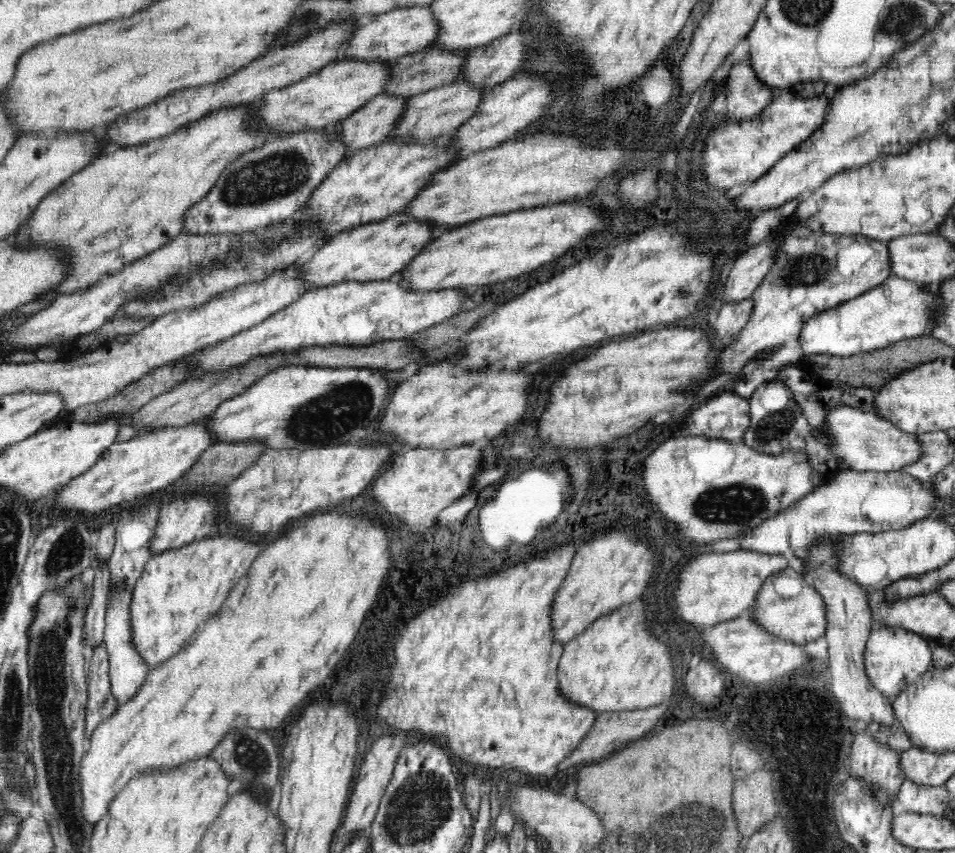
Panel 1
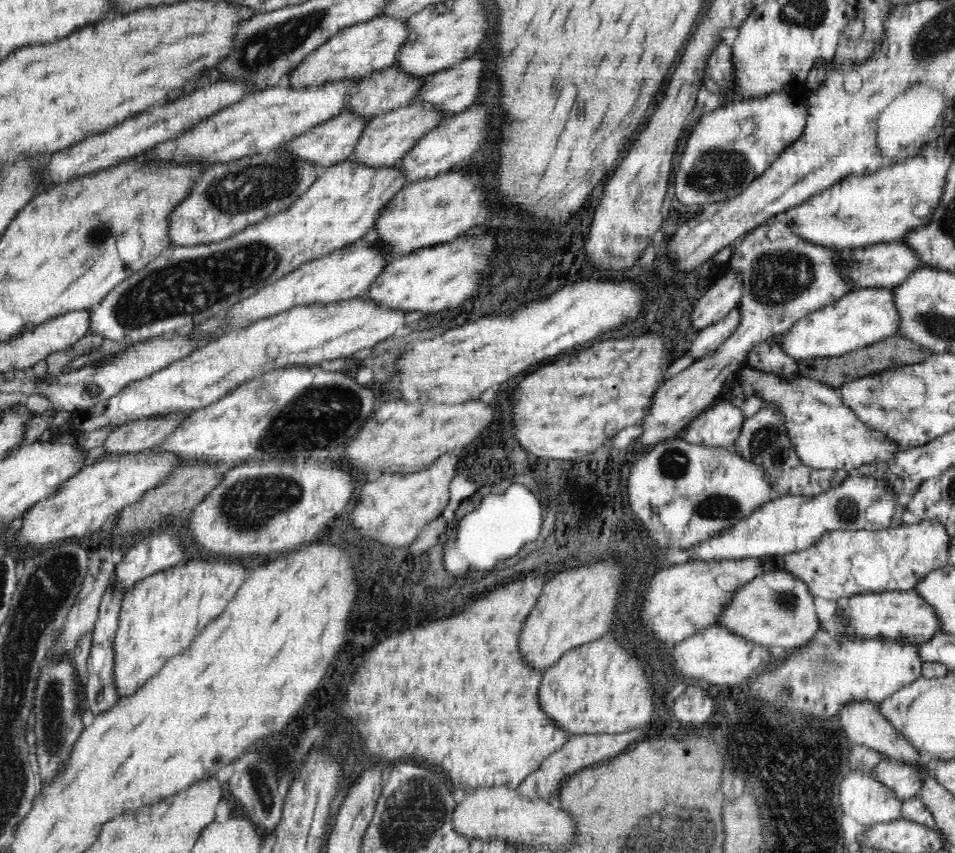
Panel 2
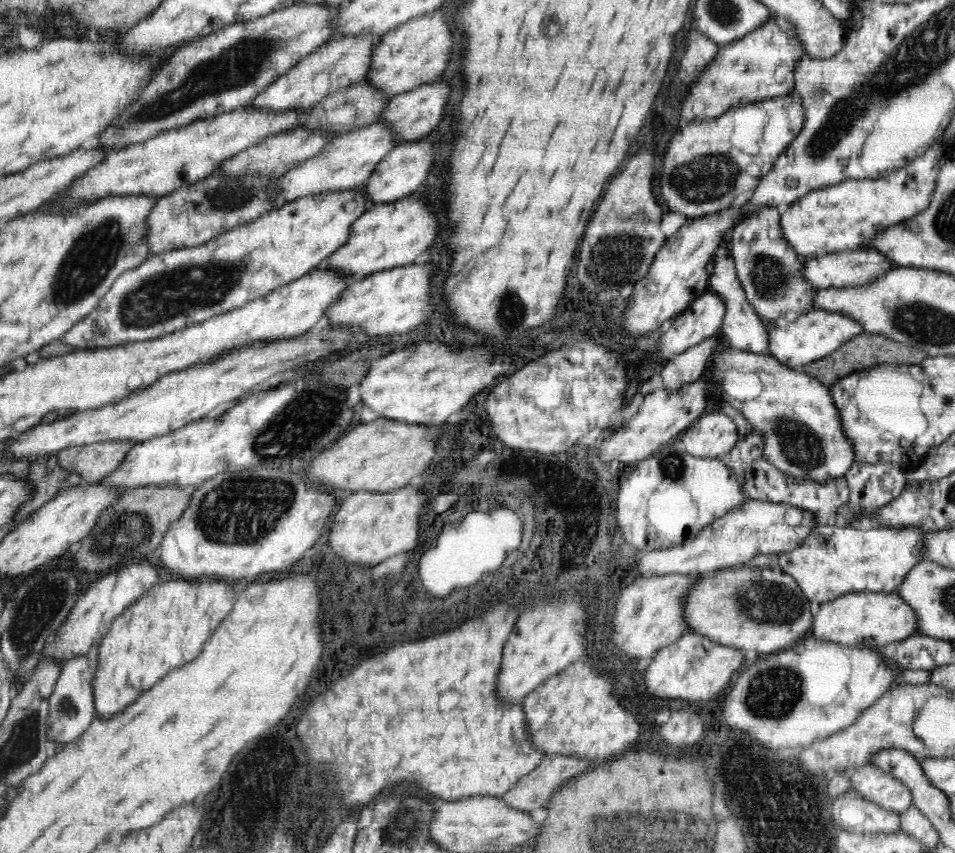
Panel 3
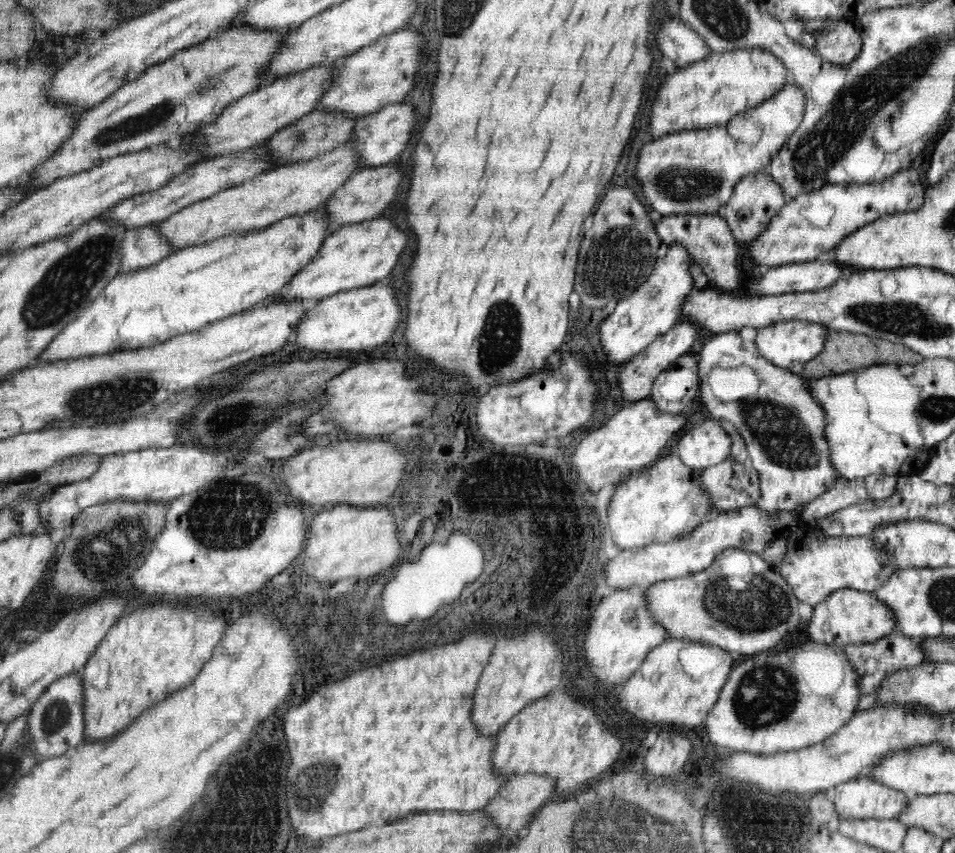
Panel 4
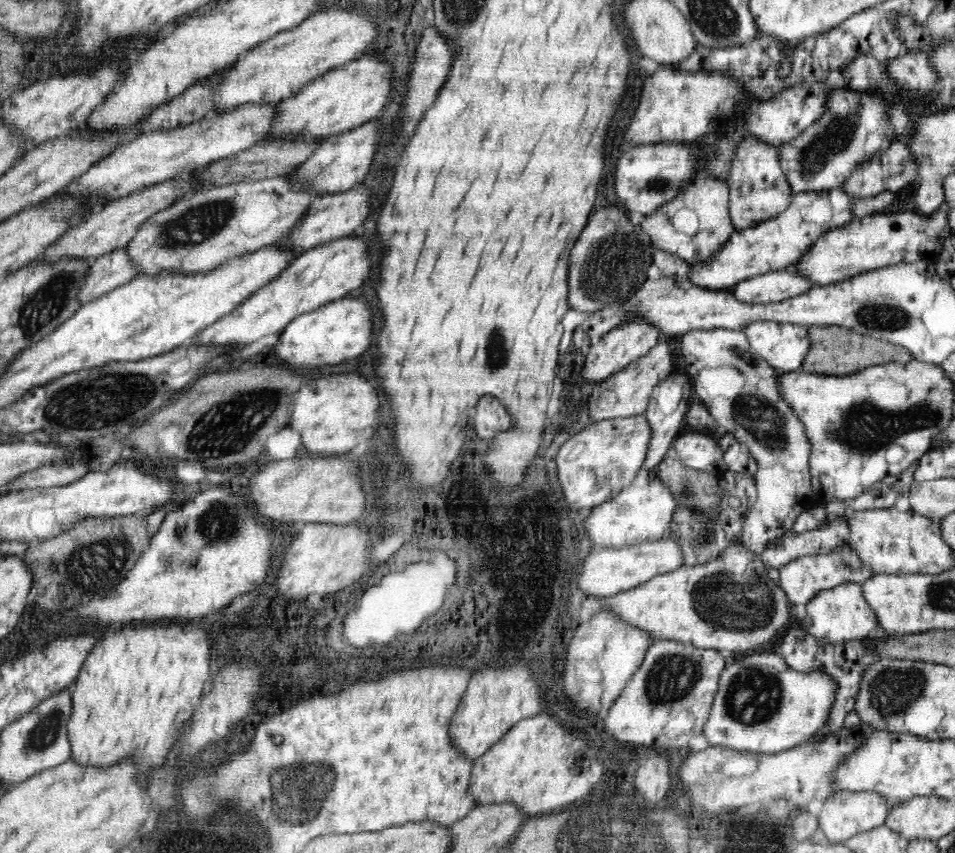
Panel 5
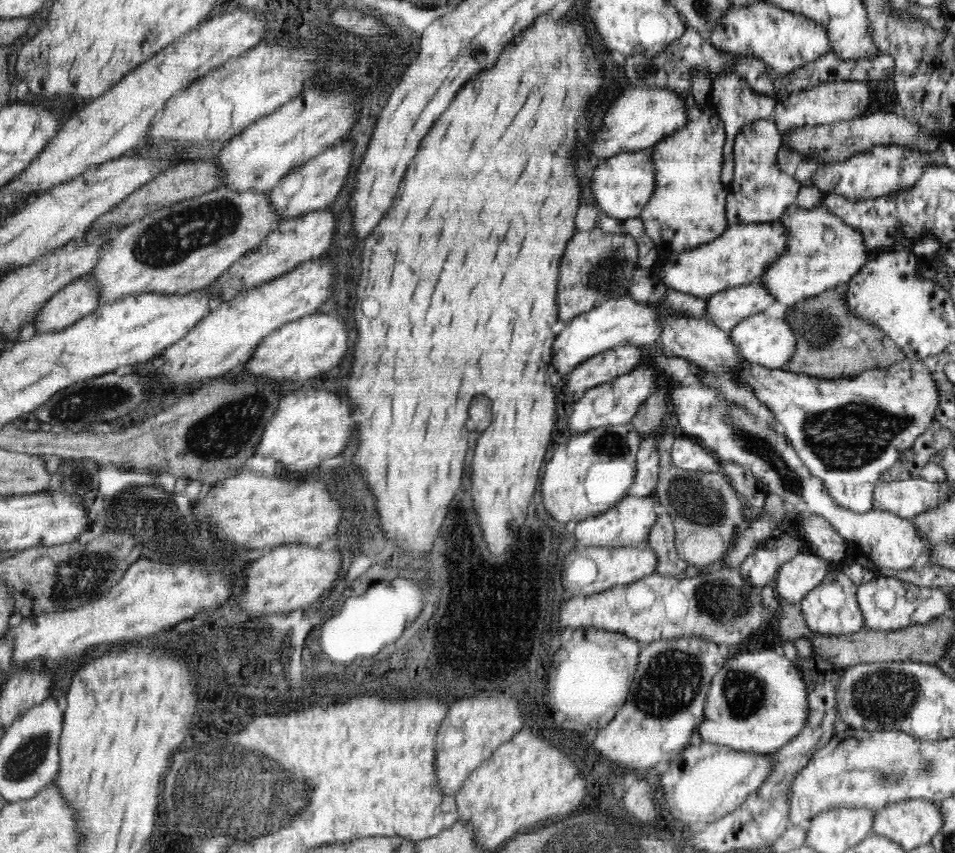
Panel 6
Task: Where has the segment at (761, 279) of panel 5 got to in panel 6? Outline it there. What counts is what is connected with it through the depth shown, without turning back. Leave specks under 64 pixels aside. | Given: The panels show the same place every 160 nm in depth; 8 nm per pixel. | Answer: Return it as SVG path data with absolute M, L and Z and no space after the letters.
M756 280L711 296L706 300L706 314L717 328L731 332L739 322L774 303L774 297Z

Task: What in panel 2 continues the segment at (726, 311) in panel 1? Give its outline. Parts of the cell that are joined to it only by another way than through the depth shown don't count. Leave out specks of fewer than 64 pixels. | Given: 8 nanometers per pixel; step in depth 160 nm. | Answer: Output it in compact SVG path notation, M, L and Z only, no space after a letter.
M733 308L722 320L698 332L696 340L690 346L686 355L693 362L701 359L707 353L714 352L732 333L738 329L741 321L740 308Z

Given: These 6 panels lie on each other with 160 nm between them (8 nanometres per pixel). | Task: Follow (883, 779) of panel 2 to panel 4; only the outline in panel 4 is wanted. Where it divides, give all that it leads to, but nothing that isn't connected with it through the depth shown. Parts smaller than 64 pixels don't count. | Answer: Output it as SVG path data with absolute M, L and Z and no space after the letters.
M860 774L840 783L832 791L838 820L898 819L907 808L910 796Z

